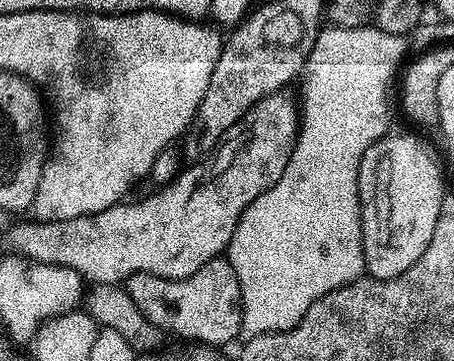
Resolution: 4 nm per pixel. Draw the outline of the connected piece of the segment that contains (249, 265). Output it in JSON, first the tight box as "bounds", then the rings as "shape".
{"bounds":[226,24,410,340],"shape":[[[333,24],[321,29],[320,34],[316,37],[314,48],[308,54],[308,59],[302,71],[304,87],[300,90],[301,95],[299,94],[302,99],[302,105],[299,107],[300,132],[296,136],[296,146],[292,149],[292,155],[286,164],[286,172],[282,172],[278,184],[274,184],[269,190],[262,192],[262,196],[258,196],[258,200],[254,200],[250,204],[250,208],[246,208],[246,212],[242,212],[242,216],[238,220],[238,228],[234,228],[232,242],[226,251],[228,262],[234,268],[234,272],[240,281],[240,303],[242,304],[241,339],[247,340],[259,334],[273,334],[274,332],[294,328],[300,323],[302,316],[306,316],[308,309],[322,296],[326,296],[346,284],[365,277],[358,172],[366,148],[370,148],[370,144],[374,144],[379,138],[383,138],[385,134],[389,133],[388,85],[391,84],[396,69],[398,69],[397,74],[401,69],[402,63],[405,61],[404,53],[410,50],[409,43],[407,41],[404,43],[404,41],[406,41],[405,35],[380,31],[378,27],[374,26],[342,27]]]}

